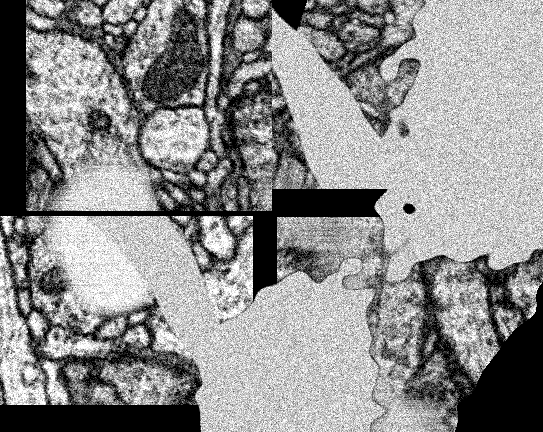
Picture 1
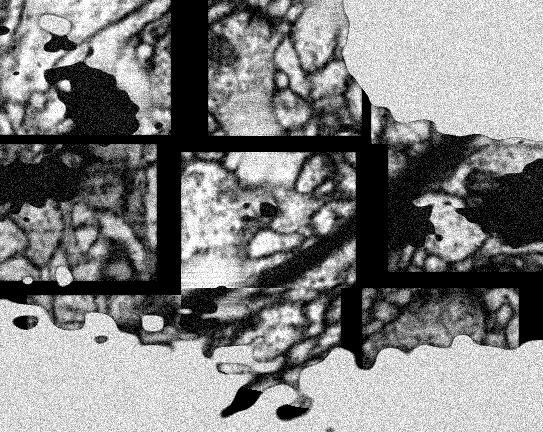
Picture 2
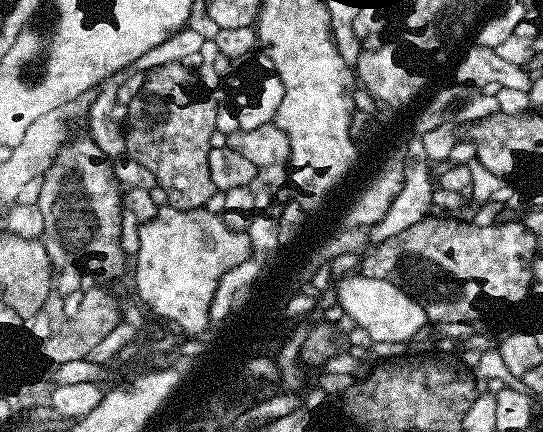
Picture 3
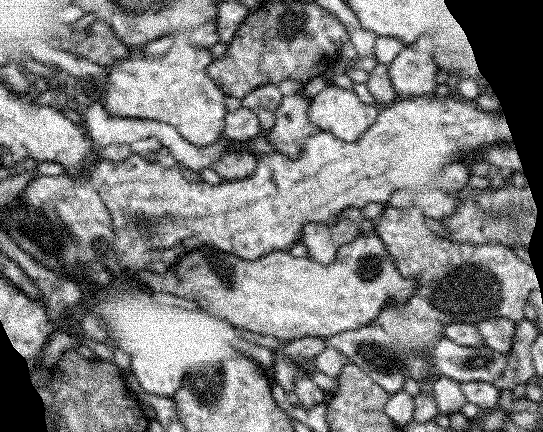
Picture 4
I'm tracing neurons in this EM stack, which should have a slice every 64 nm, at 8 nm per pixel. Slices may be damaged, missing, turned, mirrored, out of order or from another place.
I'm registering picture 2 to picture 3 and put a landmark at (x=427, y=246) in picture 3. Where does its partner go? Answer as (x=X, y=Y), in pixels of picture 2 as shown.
(x=498, y=164)

